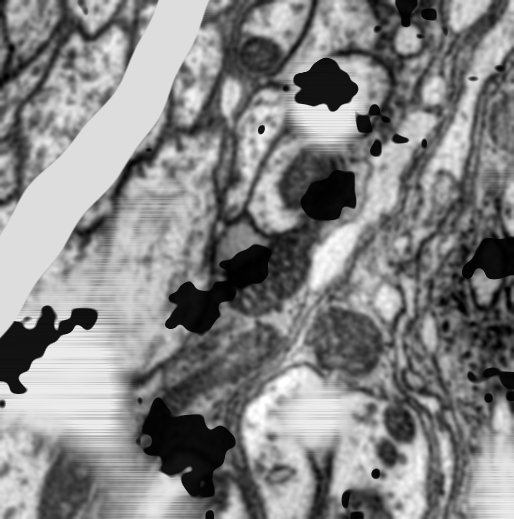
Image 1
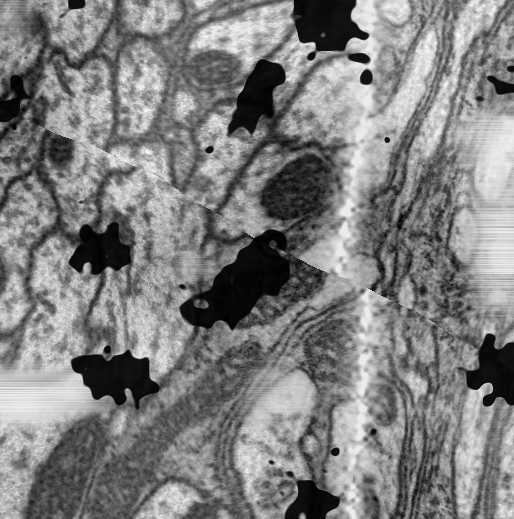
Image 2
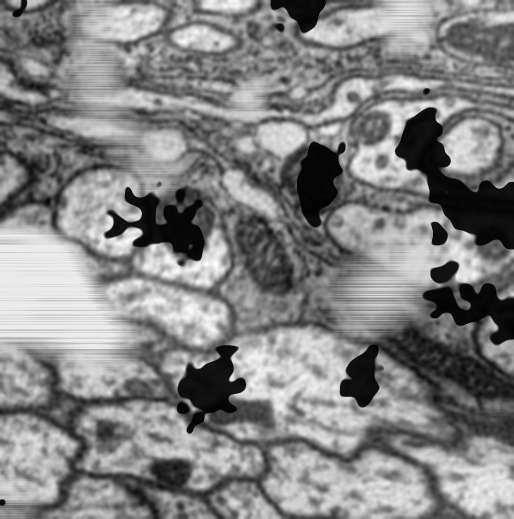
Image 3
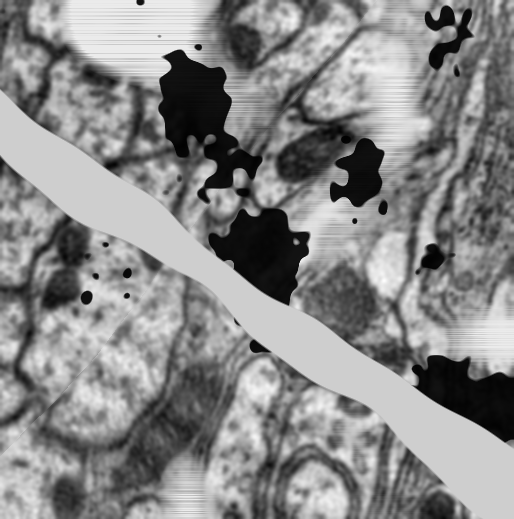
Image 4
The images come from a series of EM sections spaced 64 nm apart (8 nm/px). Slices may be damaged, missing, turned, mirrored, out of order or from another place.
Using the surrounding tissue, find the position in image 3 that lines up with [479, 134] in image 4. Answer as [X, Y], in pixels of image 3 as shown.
[163, 94]

